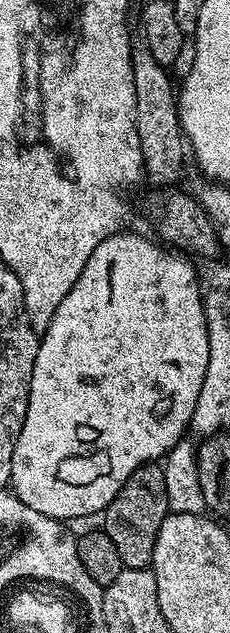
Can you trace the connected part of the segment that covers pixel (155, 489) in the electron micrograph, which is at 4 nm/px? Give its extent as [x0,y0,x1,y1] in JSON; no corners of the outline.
[100,463,169,569]

